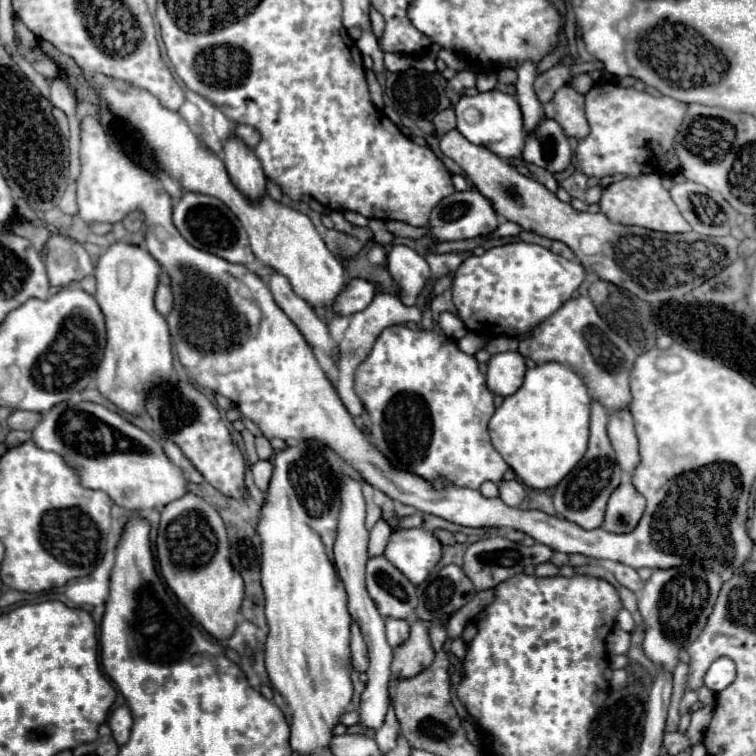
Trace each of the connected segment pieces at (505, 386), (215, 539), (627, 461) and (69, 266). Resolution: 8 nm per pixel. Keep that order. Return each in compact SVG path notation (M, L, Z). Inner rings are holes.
M501 352L493 354L487 370L487 388L493 394L503 398L515 394L523 384L525 376L525 358L519 352Z
M195 494L169 502L161 514L155 546L159 570L177 600L215 640L231 638L243 602L243 580L229 562L227 532L219 512Z
M629 410L611 412L609 424L607 424L607 434L613 444L617 464L623 468L623 472L633 474L633 468L639 462L639 450L637 450L639 444L637 444L631 412Z
M59 232L49 234L45 268L51 286L67 286L93 274L93 262L85 248L77 240Z

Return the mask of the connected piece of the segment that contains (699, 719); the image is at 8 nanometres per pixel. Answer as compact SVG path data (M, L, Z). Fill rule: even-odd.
M703 706L701 710L695 710L691 714L691 724L689 724L689 730L687 730L687 736L689 736L689 746L685 748L685 752L691 752L691 748L701 740L701 732L707 728L707 724L711 722L711 716L713 716L713 708L711 706Z

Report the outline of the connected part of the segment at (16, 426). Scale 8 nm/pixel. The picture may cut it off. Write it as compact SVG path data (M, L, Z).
M13 410L11 416L7 418L7 426L11 430L31 430L39 422L41 414L35 412L25 412L25 410Z

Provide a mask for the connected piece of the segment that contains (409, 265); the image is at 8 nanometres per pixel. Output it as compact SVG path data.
M397 244L389 250L387 270L397 288L397 296L405 306L413 306L417 302L417 296L431 278L425 258L403 244Z

